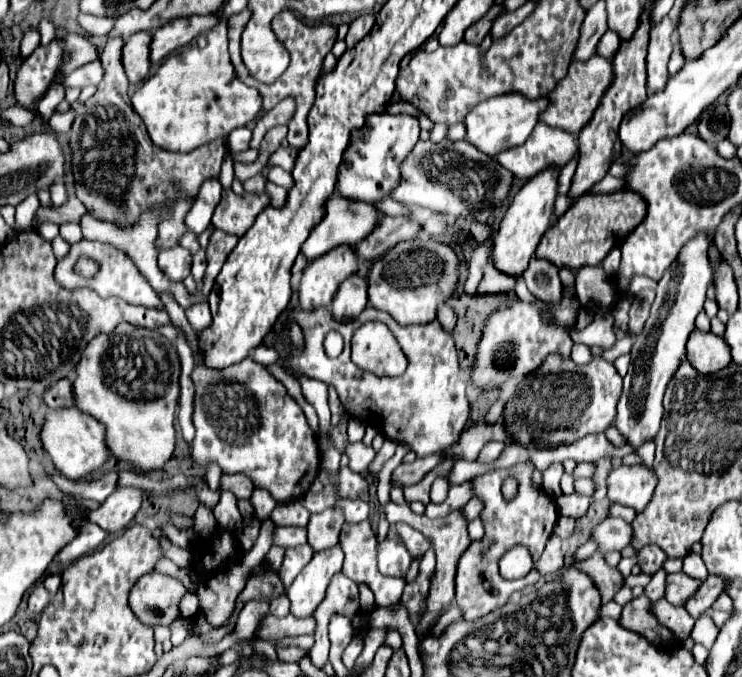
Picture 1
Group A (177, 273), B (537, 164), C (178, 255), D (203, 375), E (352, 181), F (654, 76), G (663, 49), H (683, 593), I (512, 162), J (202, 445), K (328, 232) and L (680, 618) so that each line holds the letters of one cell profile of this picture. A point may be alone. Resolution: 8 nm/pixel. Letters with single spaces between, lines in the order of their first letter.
A C
B I
D J
E
F G
H
K
L

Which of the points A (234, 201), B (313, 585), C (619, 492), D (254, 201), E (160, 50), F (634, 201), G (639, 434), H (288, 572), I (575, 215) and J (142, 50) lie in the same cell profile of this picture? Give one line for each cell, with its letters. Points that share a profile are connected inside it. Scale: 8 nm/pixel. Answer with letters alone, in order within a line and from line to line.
A D
B
C
E
F I
G
H
J

